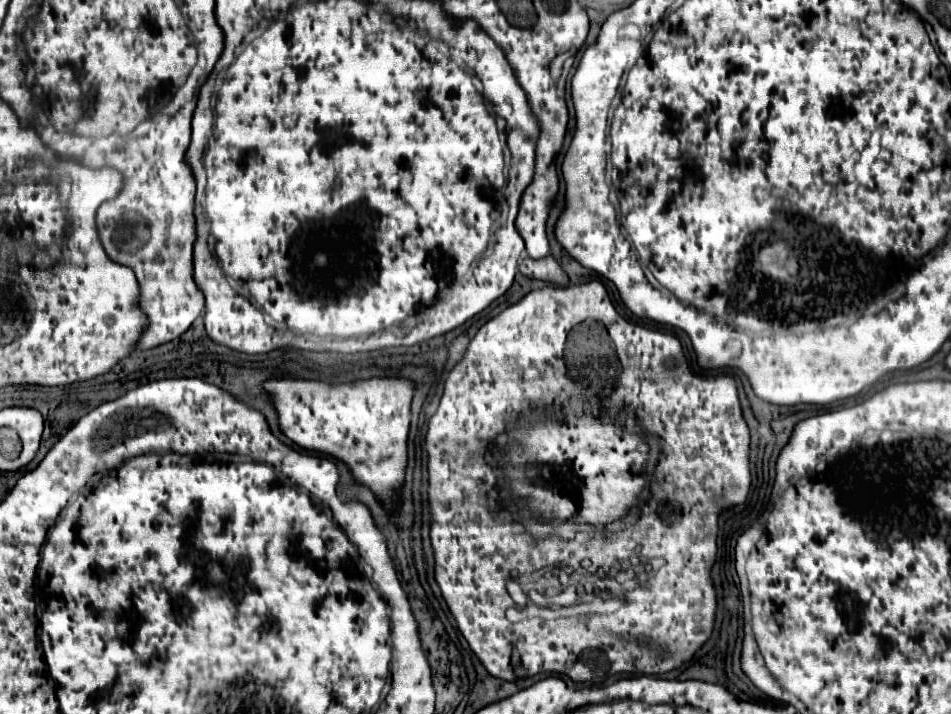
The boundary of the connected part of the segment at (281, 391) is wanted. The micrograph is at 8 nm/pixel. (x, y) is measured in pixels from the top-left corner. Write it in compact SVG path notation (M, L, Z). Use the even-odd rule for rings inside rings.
M389 377L338 384L269 380L265 388L273 396L279 426L287 438L301 448L325 452L343 460L349 464L353 476L383 500L385 508L391 510L395 506L393 490L403 484L407 466L407 434L413 396L411 382Z

